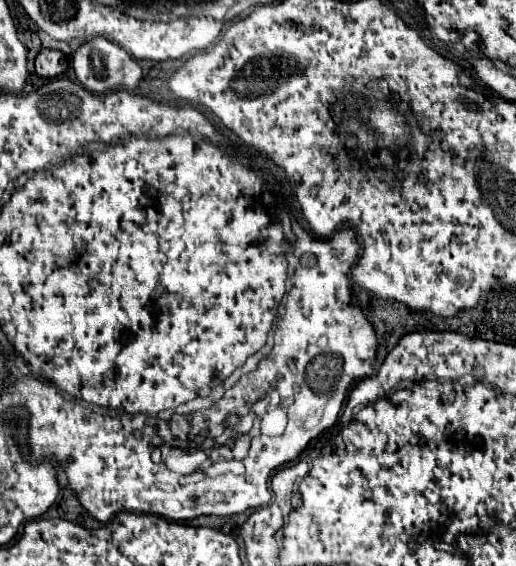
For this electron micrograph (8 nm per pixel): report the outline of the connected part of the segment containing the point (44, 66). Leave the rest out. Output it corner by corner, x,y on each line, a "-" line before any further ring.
42,49
36,57
36,73
42,77
56,77
68,69
68,57
62,51

